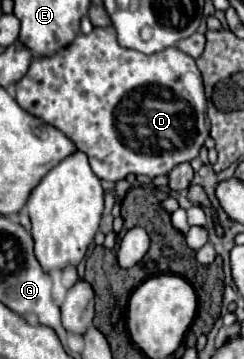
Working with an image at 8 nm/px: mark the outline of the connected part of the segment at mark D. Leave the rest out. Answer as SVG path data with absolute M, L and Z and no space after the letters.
M114 26L94 28L90 34L78 34L72 44L56 50L52 56L34 56L22 80L16 82L16 102L28 114L58 128L78 150L88 154L90 168L100 180L122 180L128 174L162 176L182 162L192 162L210 134L206 116L206 96L200 70L194 58L166 48L166 52L142 54L122 48L116 42Z

